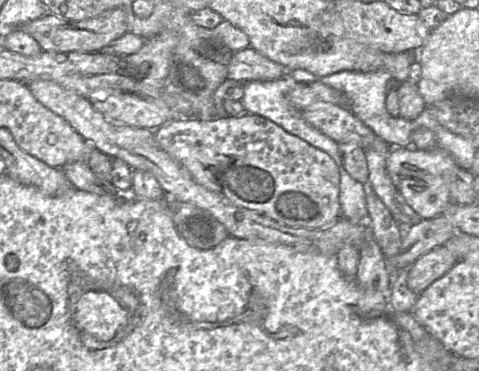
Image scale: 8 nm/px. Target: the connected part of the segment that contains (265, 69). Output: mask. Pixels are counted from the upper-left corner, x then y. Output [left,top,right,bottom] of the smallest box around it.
[228,47,288,82]

